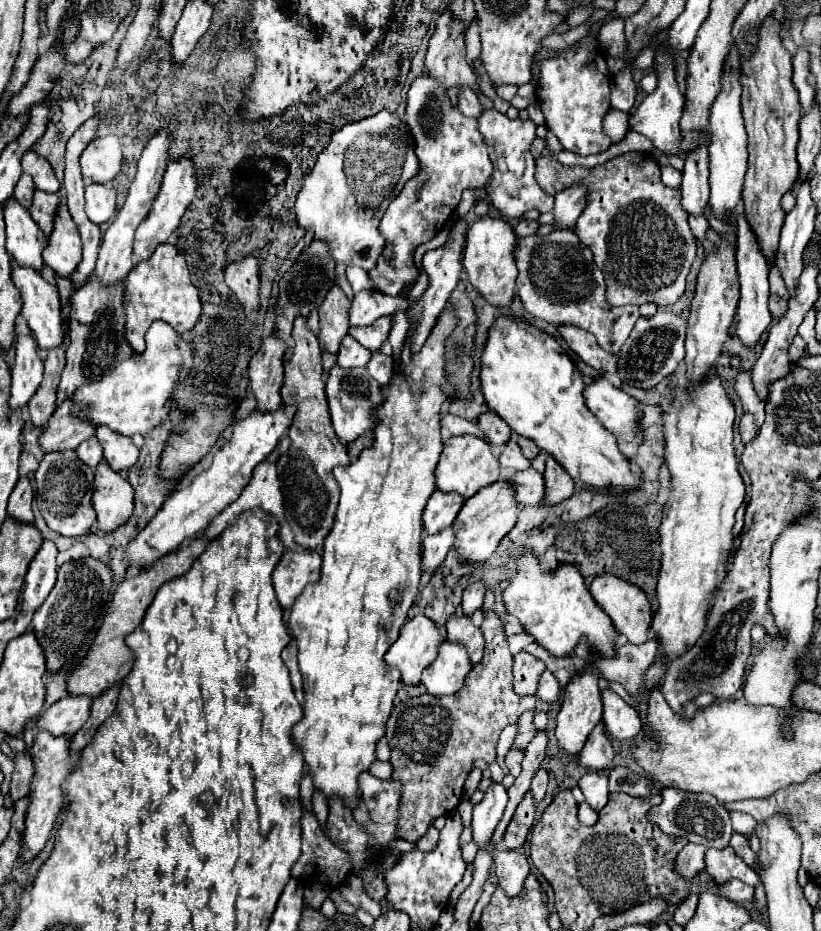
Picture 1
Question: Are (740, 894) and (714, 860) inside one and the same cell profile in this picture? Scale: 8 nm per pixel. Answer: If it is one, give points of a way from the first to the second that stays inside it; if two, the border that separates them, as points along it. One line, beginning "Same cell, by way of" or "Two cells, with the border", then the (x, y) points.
Two cells, with the border (713, 884), (717, 884), (718, 886), (724, 886), (725, 883), (730, 883), (732, 880), (738, 879), (740, 882), (745, 883), (745, 885), (754, 888)

